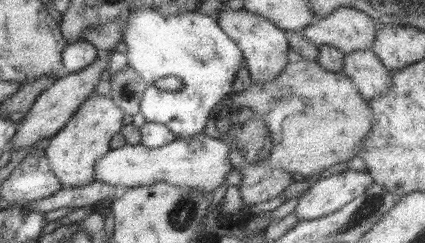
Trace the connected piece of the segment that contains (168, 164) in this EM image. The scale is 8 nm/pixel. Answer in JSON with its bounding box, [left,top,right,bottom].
[94,132,234,200]

